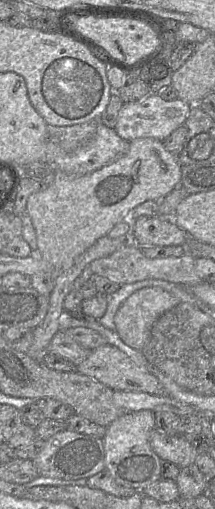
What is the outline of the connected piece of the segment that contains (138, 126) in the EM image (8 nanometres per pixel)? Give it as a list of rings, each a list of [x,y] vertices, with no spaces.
[[[150,93],[138,101],[124,103],[114,129],[128,142],[138,138],[163,141],[184,124],[189,111],[190,105],[179,98],[165,101],[158,93]]]

